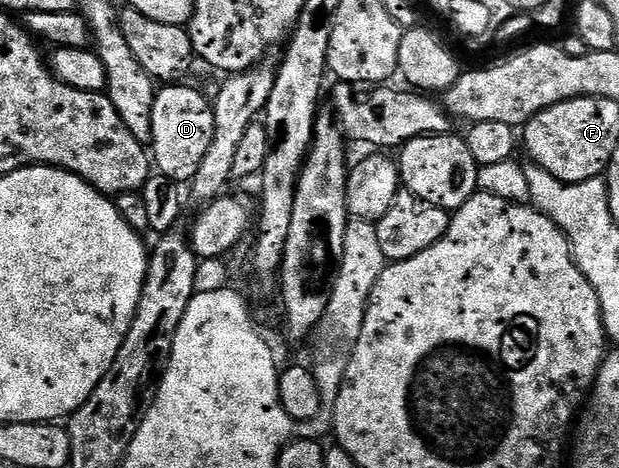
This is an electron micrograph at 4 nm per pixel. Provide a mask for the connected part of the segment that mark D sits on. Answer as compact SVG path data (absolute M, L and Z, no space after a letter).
M183 84L164 85L153 104L151 154L158 173L180 184L190 183L213 140L212 103L197 90Z

